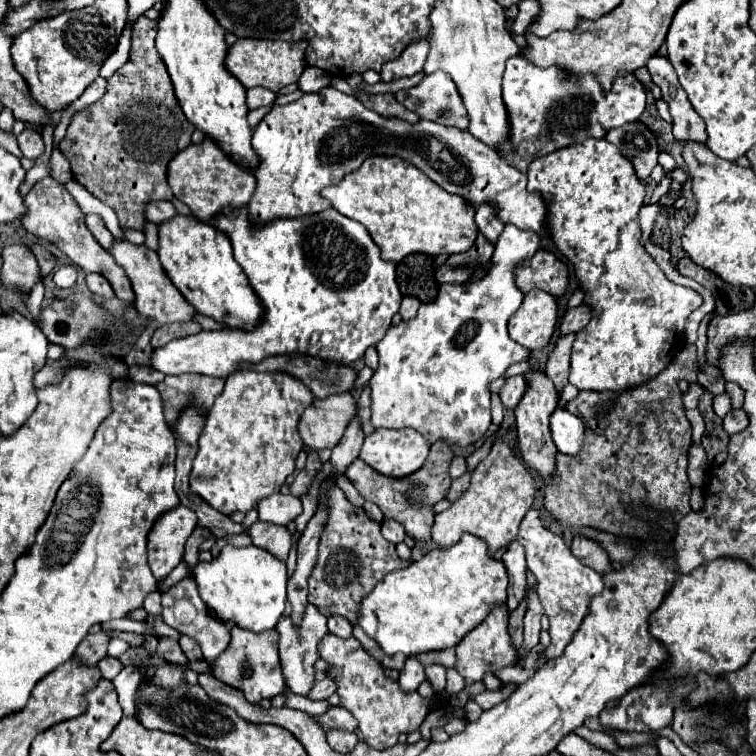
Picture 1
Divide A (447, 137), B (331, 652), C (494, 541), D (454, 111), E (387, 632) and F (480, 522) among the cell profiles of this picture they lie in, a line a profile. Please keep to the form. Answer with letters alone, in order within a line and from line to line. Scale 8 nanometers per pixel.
A
B
C F
D
E

